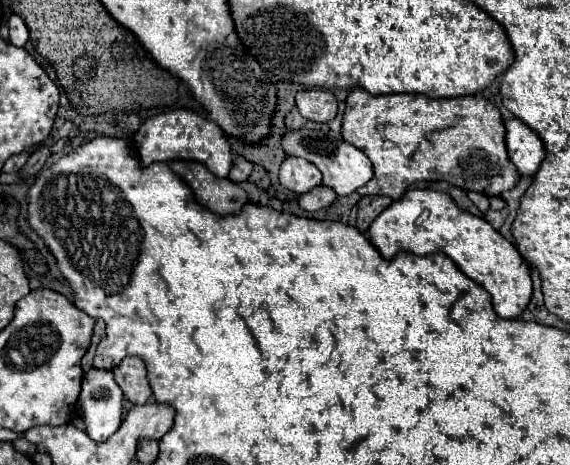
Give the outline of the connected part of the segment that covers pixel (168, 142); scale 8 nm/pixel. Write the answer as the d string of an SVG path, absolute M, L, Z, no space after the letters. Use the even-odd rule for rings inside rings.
M177 109L149 117L135 131L133 143L137 147L141 167L149 167L159 161L197 161L203 163L217 177L227 177L231 169L231 147L227 137L213 121L205 119L201 113L195 111Z

